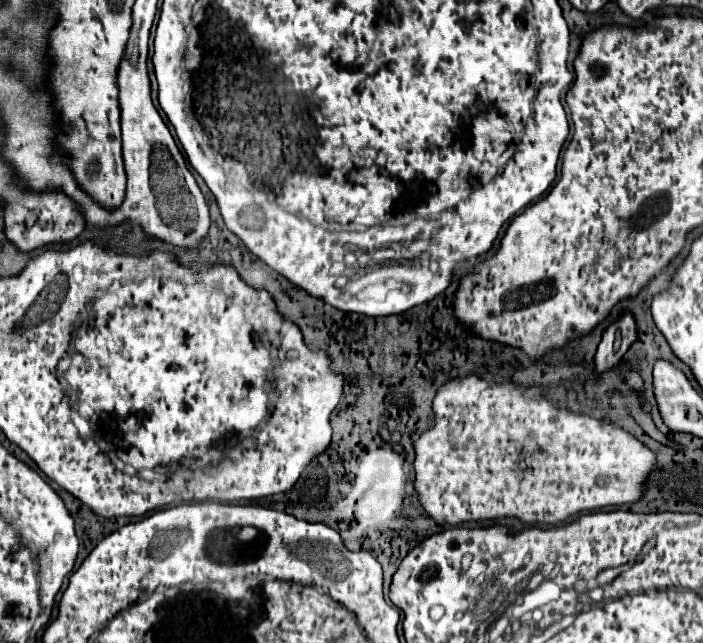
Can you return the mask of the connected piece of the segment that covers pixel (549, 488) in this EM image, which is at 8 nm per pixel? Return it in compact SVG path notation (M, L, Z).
M467 376L463 380L451 380L447 382L435 396L433 400L433 412L435 412L435 426L427 430L417 442L415 442L415 488L419 492L419 498L427 510L427 514L437 522L437 524L459 524L459 522L477 522L477 520L493 520L493 518L503 518L503 516L517 516L525 524L557 524L563 522L567 516L583 512L583 510L595 510L603 506L617 506L617 504L627 504L635 502L643 494L643 484L647 480L647 474L655 468L655 454L641 444L635 436L629 432L605 424L601 420L583 416L583 414L573 414L559 410L557 406L549 404L545 398L541 398L539 388L525 390L523 392L515 384L493 384L487 380L481 380L477 376Z

